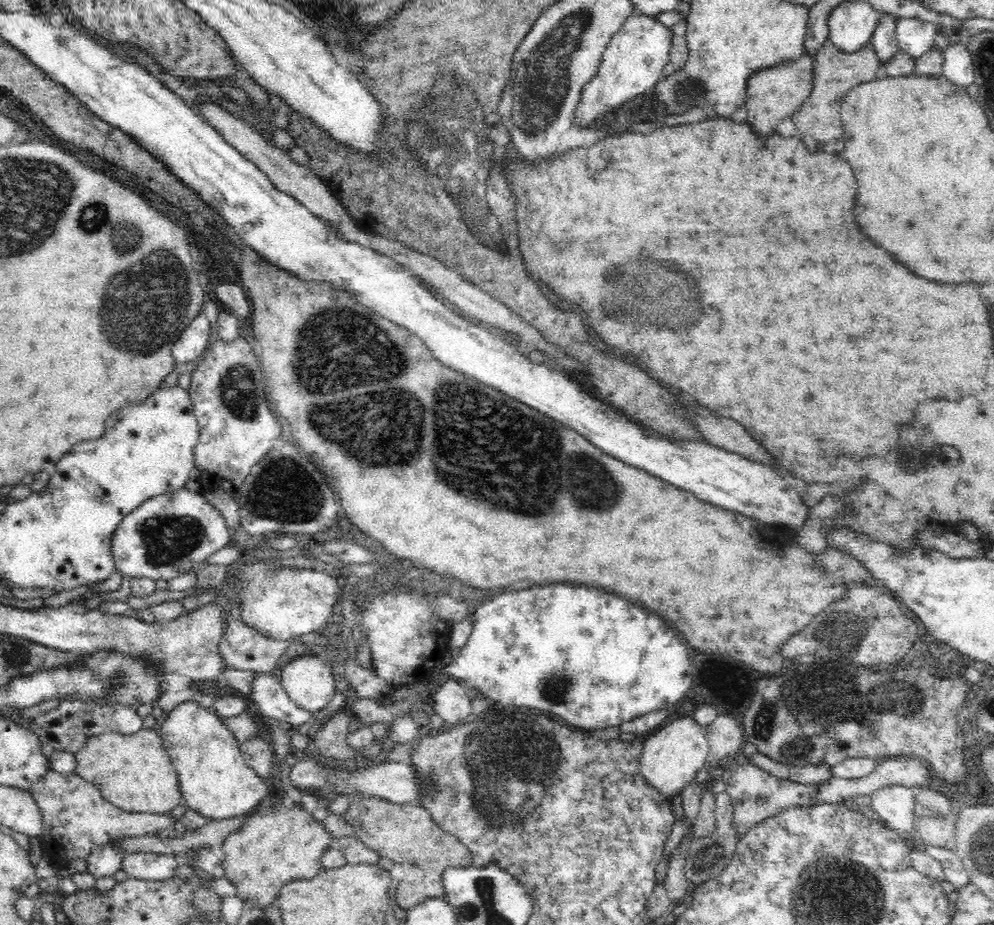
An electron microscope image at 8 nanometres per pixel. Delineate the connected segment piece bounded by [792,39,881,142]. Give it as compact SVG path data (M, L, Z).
M828 39L820 46L813 60L813 89L804 105L798 109L792 120L800 134L808 134L818 142L838 140L842 136L841 105L847 93L857 84L876 79L879 58L870 42L852 54L841 51Z

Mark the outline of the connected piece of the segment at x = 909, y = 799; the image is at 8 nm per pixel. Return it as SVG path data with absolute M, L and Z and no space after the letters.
M888 785L879 788L871 796L871 807L878 814L880 821L889 829L895 830L910 850L918 847L914 846L914 841L910 839L916 831L913 826L915 794L916 789L913 787Z

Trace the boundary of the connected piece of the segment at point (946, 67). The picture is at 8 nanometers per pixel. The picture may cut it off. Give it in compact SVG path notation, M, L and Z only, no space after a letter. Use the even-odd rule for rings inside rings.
M950 42L943 50L943 75L964 88L975 82L975 70L967 42Z

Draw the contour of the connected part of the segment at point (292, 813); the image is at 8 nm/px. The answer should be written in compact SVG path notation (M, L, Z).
M287 801L284 805L281 804L272 804L270 808L258 808L253 813L250 813L248 816L248 822L246 824L242 824L242 828L240 830L236 830L236 832L232 832L228 838L224 841L224 844L221 847L220 853L223 858L221 861L222 868L224 869L225 877L236 886L235 894L238 895L243 901L251 902L254 906L258 908L268 908L270 904L276 903L278 898L278 894L280 892L280 888L284 886L290 880L297 879L310 879L313 876L316 876L321 870L321 860L322 854L328 850L327 848L331 845L335 844L335 839L326 831L324 825L322 825L322 821L317 821L312 816L312 812L307 811L302 804L296 804L291 801Z

